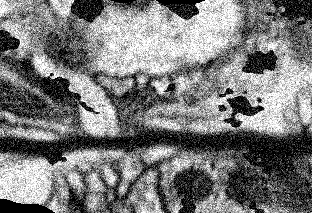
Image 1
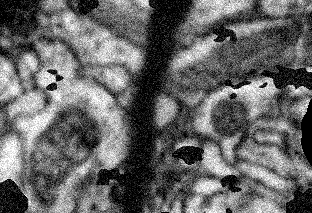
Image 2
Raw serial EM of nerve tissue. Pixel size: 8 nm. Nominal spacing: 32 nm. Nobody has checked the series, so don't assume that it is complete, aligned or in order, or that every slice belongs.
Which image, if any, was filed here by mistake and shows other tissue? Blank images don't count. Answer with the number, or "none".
none

